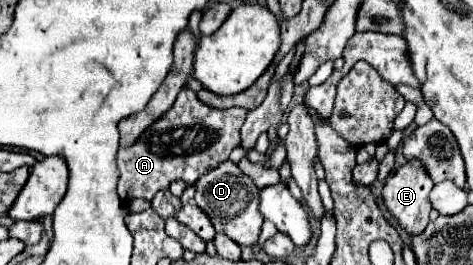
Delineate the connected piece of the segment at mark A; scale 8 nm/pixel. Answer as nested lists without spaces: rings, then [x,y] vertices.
[[[181,89],[167,113],[149,125],[131,147],[119,149],[117,167],[121,177],[117,193],[121,201],[127,203],[133,197],[151,201],[157,191],[169,189],[169,183],[175,179],[195,185],[195,181],[207,173],[207,169],[213,169],[229,159],[231,151],[239,145],[239,129],[245,117],[247,111],[241,107],[213,109],[203,105],[193,91]]]

